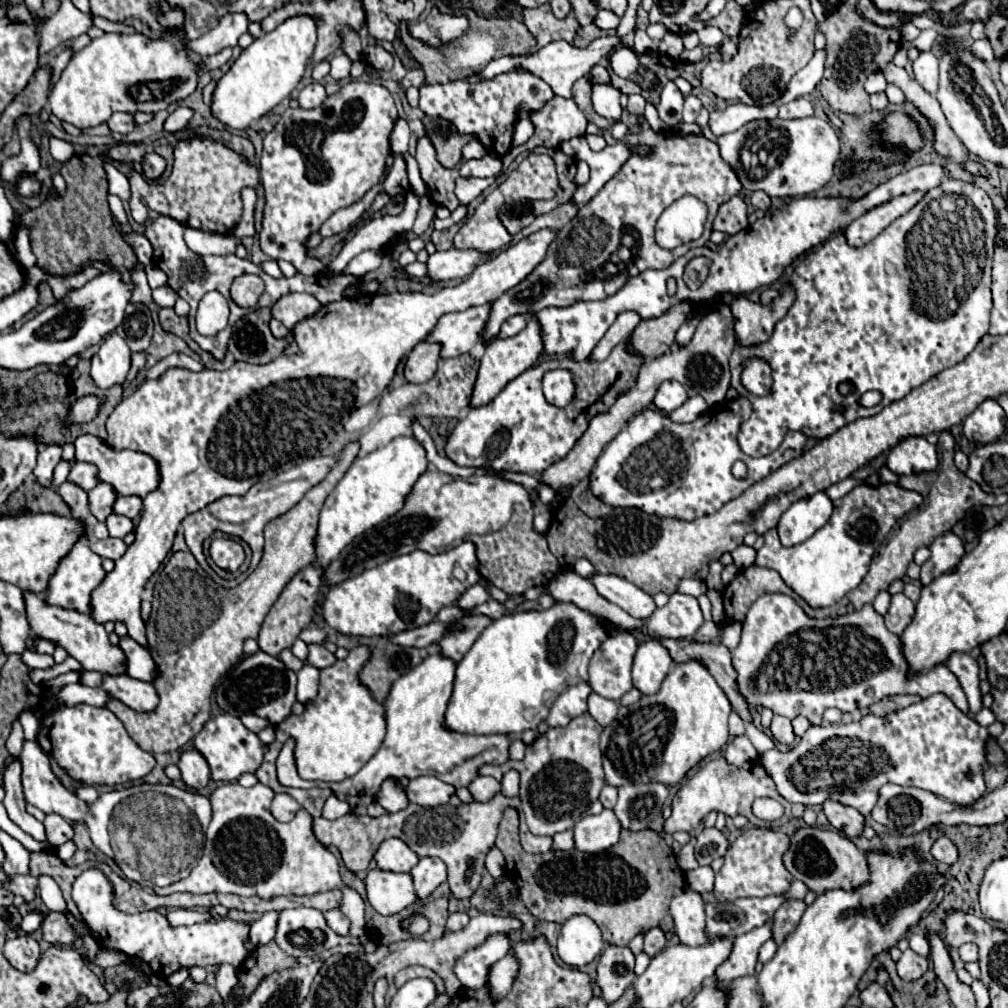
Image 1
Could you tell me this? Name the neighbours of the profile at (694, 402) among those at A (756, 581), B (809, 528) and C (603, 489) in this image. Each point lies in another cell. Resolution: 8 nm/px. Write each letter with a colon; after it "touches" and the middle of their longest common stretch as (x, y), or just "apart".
A: apart
B: apart
C: touches (686, 422)

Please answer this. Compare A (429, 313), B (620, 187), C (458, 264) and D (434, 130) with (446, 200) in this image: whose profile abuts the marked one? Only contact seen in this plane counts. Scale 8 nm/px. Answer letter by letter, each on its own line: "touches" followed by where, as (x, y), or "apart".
A: apart
B: apart
C: apart
D: touches (436, 154)

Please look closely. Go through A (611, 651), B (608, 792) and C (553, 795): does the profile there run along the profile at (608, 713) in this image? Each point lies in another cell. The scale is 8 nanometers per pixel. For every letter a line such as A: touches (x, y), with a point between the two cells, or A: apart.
A: touches (605, 697)
B: apart
C: touches (594, 719)

